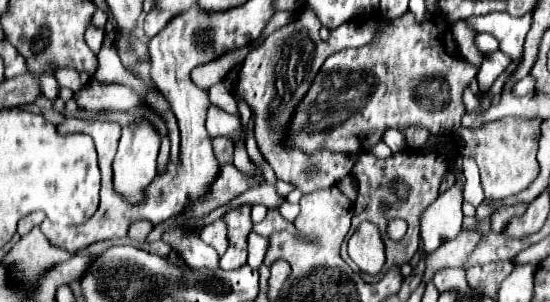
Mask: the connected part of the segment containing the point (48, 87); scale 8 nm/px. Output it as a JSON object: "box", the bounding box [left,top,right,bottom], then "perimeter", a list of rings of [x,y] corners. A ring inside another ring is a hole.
{"box":[38,74,60,100],"perimeter":[[[42,74],[42,76],[38,76],[38,82],[40,82],[40,86],[42,86],[46,98],[50,98],[50,100],[56,100],[56,98],[58,98],[58,94],[60,94],[60,86],[58,86],[58,82],[56,82],[54,76],[46,76],[46,74]]]}

